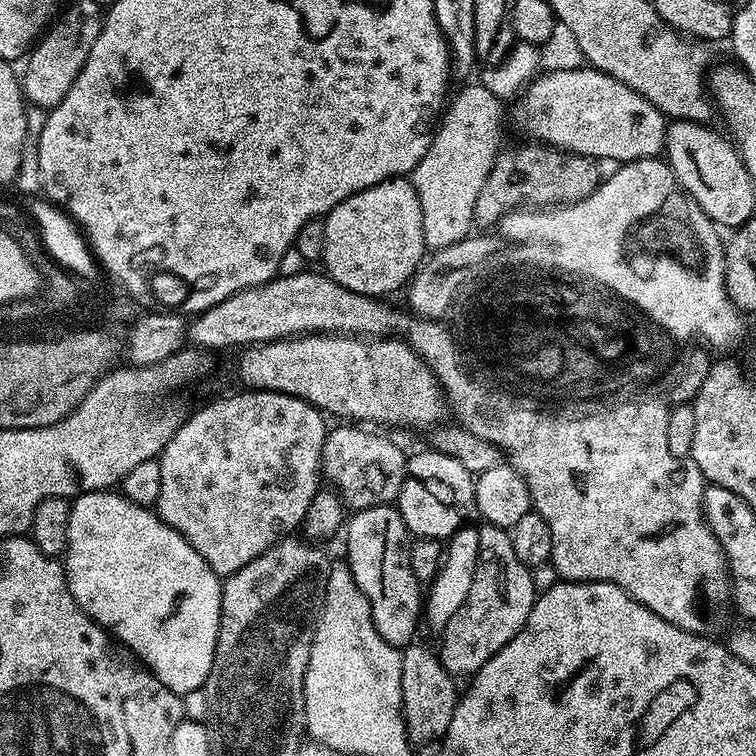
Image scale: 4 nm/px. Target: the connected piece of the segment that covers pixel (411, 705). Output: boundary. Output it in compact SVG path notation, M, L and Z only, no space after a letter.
M414 642L401 651L402 656L402 702L404 722L407 726L409 740L415 745L420 746L426 742L439 741L443 739L446 730L450 726L450 720L453 717L456 709L456 701L458 699L458 688L454 686L455 679L452 674L446 671L445 667L440 662L439 655L432 649L428 650L424 646Z

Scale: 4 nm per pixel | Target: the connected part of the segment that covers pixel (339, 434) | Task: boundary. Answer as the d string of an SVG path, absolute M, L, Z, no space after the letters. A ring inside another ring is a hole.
M348 422L341 425L341 428L333 427L324 439L320 459L323 479L339 493L340 499L352 510L399 501L404 479L408 477L406 452L390 437L379 436L376 433L379 431L353 426Z

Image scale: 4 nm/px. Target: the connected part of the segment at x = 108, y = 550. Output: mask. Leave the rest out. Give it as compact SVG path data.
M119 491L85 492L75 497L71 506L68 545L62 563L68 589L81 612L125 644L170 691L183 694L203 689L218 642L221 577L152 508L130 502Z

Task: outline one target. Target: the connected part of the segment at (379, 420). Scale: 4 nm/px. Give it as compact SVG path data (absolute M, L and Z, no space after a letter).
M305 334L303 336L294 336L286 340L270 340L267 344L253 344L245 347L239 353L240 361L236 364L236 372L240 375L240 380L245 389L248 390L267 390L270 392L284 392L287 396L296 396L300 400L313 404L315 408L323 410L325 413L333 412L336 416L344 416L348 422L363 422L368 426L380 426L376 424L393 424L396 428L425 428L431 429L433 426L439 425L440 420L446 416L446 401L444 398L444 390L441 388L436 375L432 373L432 369L428 367L425 360L421 358L413 348L400 338L364 338L360 339L347 334Z

